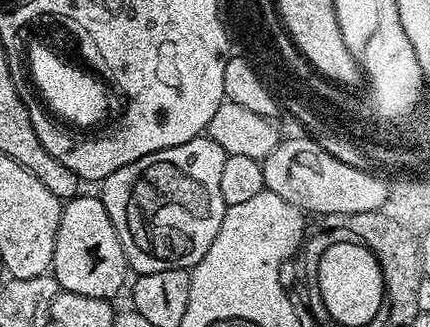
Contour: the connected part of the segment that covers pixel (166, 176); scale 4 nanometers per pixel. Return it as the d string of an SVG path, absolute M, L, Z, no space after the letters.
M199 137L184 145L148 153L148 157L140 157L140 161L132 161L132 165L124 165L101 180L100 198L104 209L108 209L116 237L120 237L131 272L147 275L173 267L192 269L204 253L208 253L208 245L212 245L227 209L220 193L220 173L223 172L226 156L226 151L220 149L216 141Z

